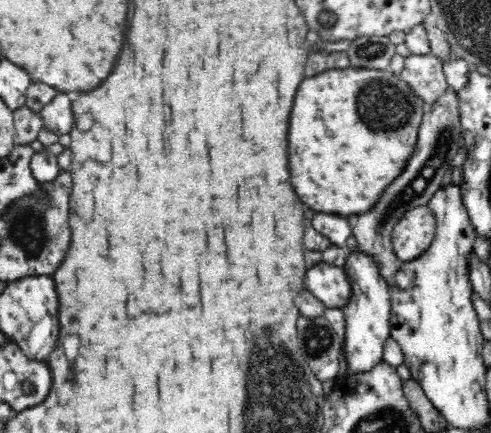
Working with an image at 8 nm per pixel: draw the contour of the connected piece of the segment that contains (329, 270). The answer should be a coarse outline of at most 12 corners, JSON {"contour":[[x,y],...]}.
{"contour":[[318,262],[304,287],[327,308],[350,298],[344,268]]}

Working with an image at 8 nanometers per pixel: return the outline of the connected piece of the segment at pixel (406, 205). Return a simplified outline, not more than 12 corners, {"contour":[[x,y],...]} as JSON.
{"contour":[[456,91],[426,110],[404,174],[353,228],[390,289],[394,224],[429,203],[464,139]]}

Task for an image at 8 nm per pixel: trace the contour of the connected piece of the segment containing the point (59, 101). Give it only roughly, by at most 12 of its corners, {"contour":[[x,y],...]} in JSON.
{"contour":[[59,93],[40,110],[54,134],[75,126],[71,95]]}

